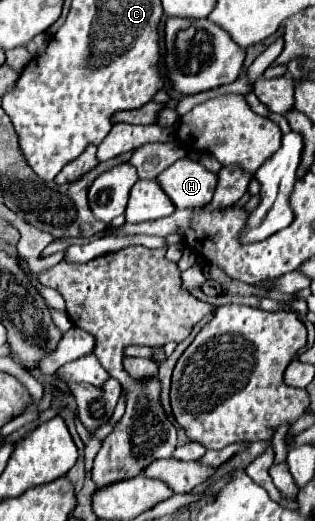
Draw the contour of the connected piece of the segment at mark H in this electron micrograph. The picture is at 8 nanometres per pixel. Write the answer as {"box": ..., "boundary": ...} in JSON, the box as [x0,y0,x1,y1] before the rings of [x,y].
{"box":[157,157,217,209],"boundary":[[[183,157],[159,173],[157,183],[177,209],[203,207],[213,197],[217,175],[207,171],[201,163]]]}

